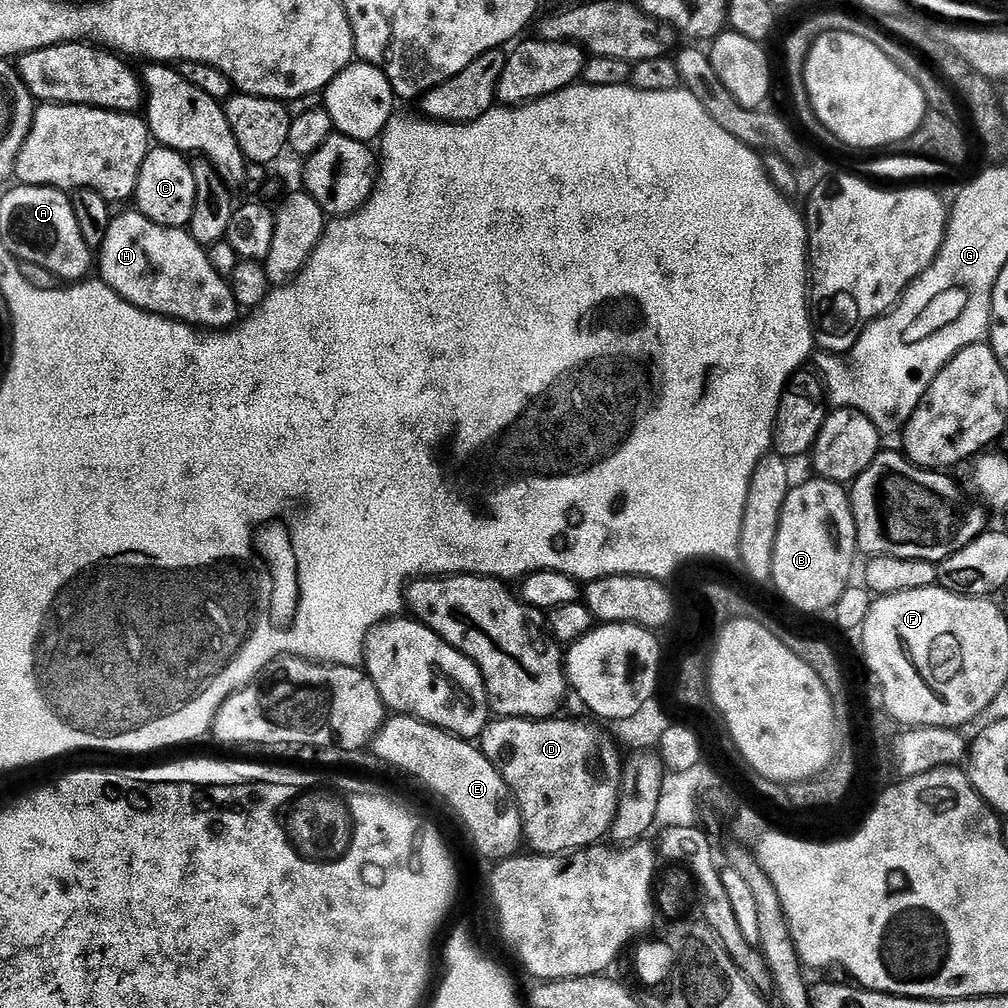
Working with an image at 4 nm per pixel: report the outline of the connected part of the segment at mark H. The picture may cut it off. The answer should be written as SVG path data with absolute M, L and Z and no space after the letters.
M135 210L111 217L105 241L98 249L98 276L123 300L138 306L143 312L151 312L153 316L167 316L170 320L178 320L200 330L227 330L242 316L242 310L234 302L231 286L225 277L214 270L205 245L194 242L185 229L158 226Z

